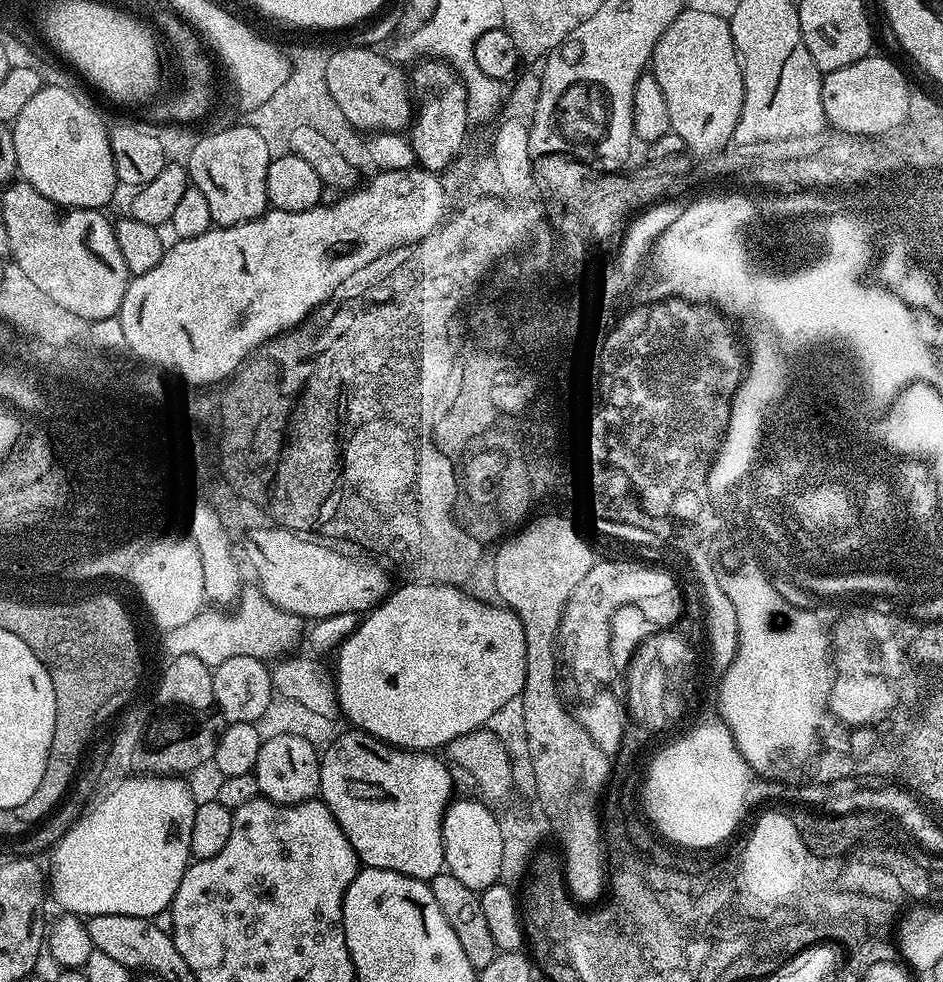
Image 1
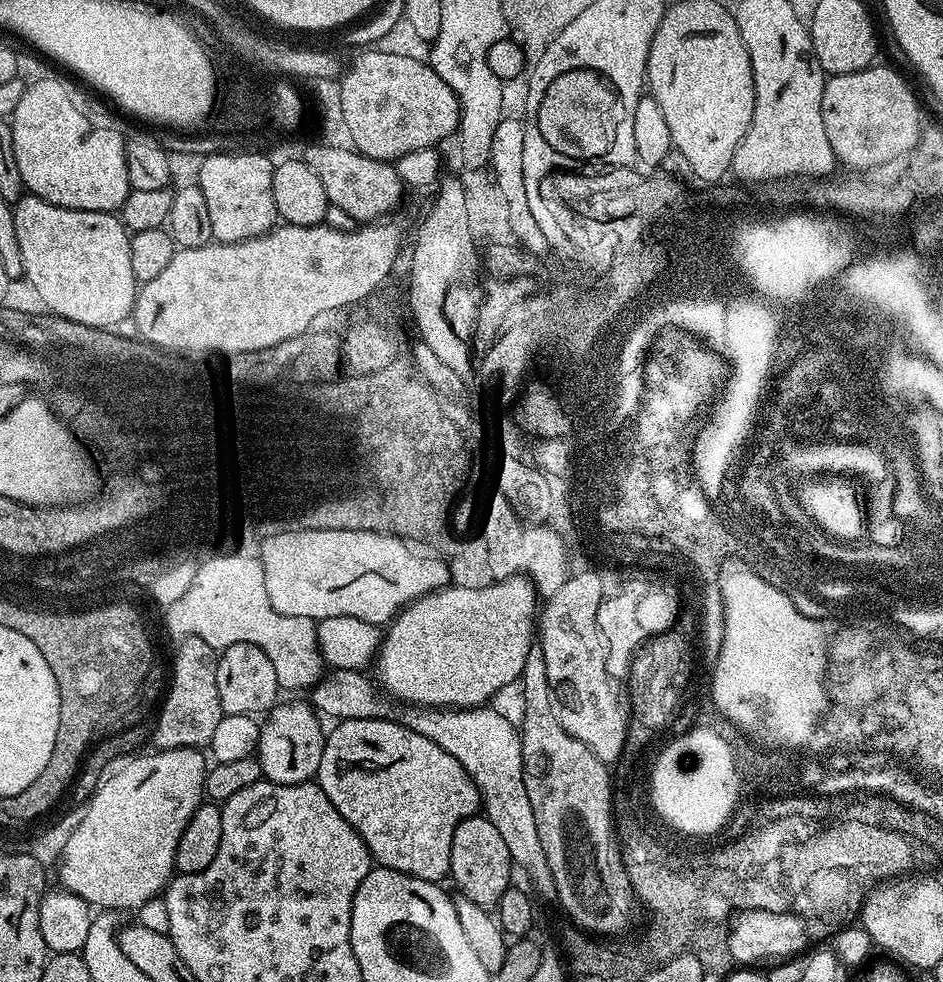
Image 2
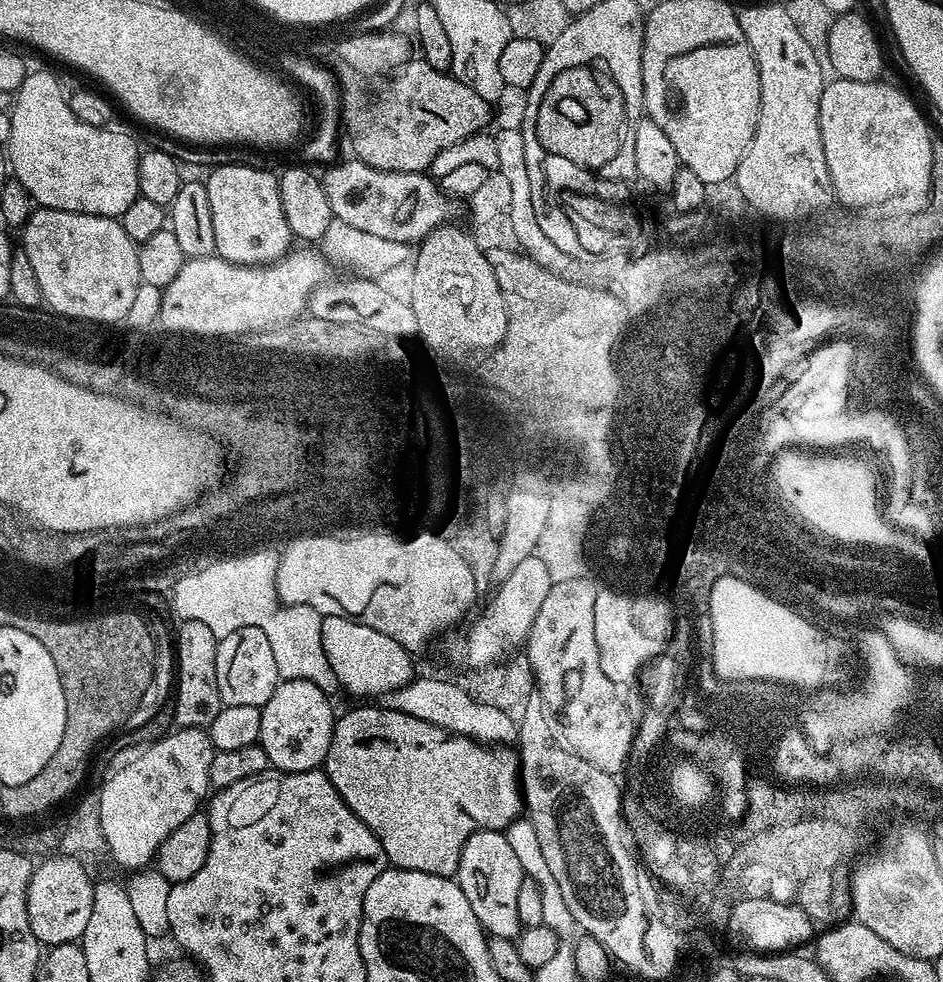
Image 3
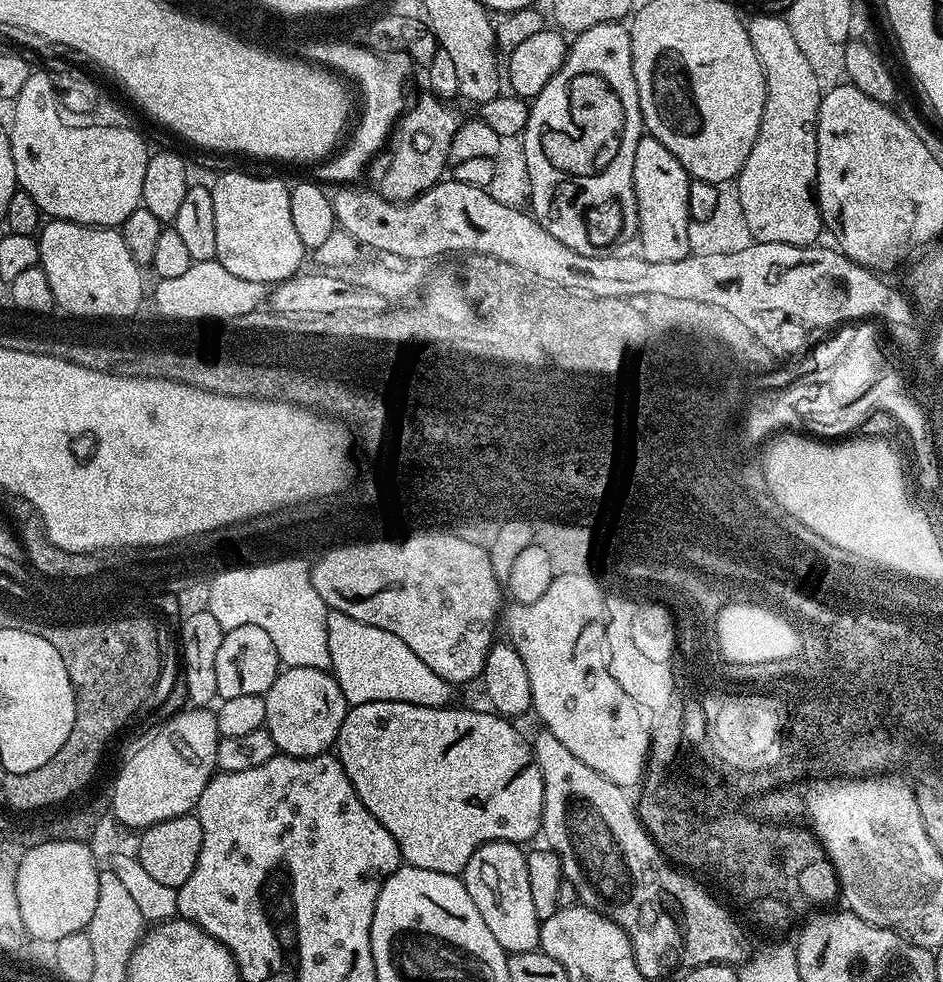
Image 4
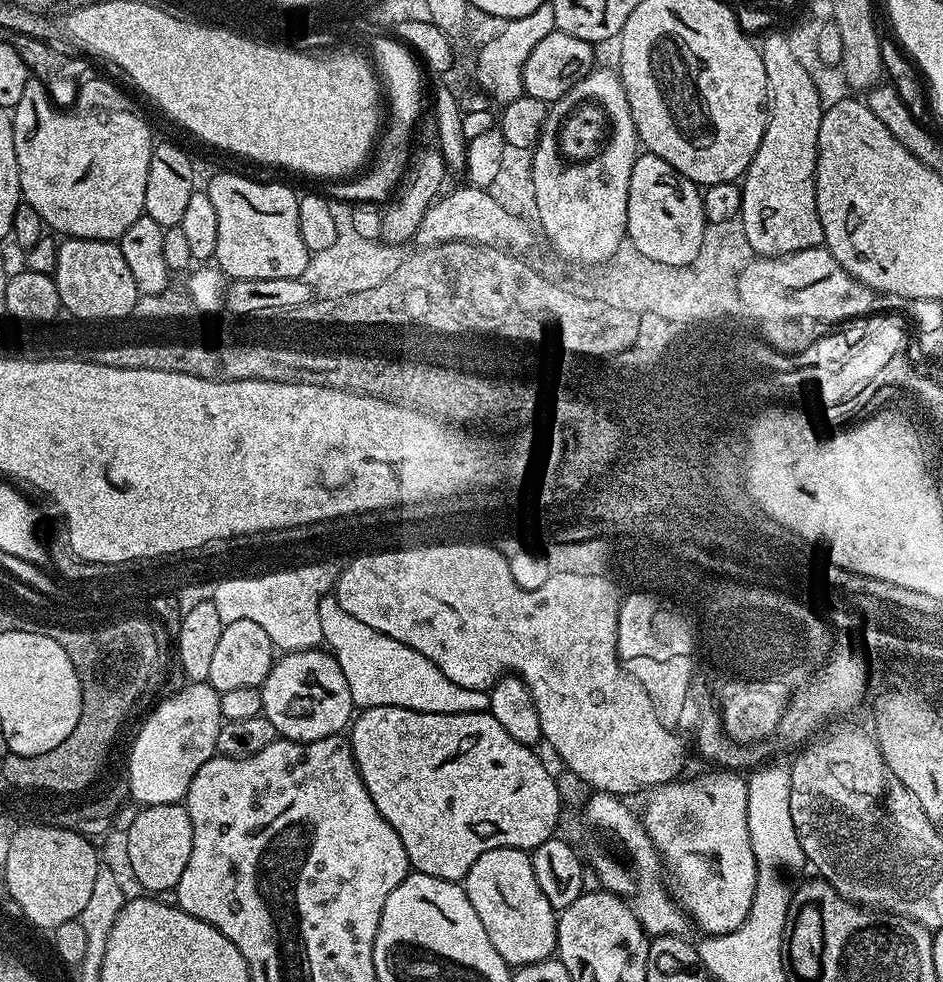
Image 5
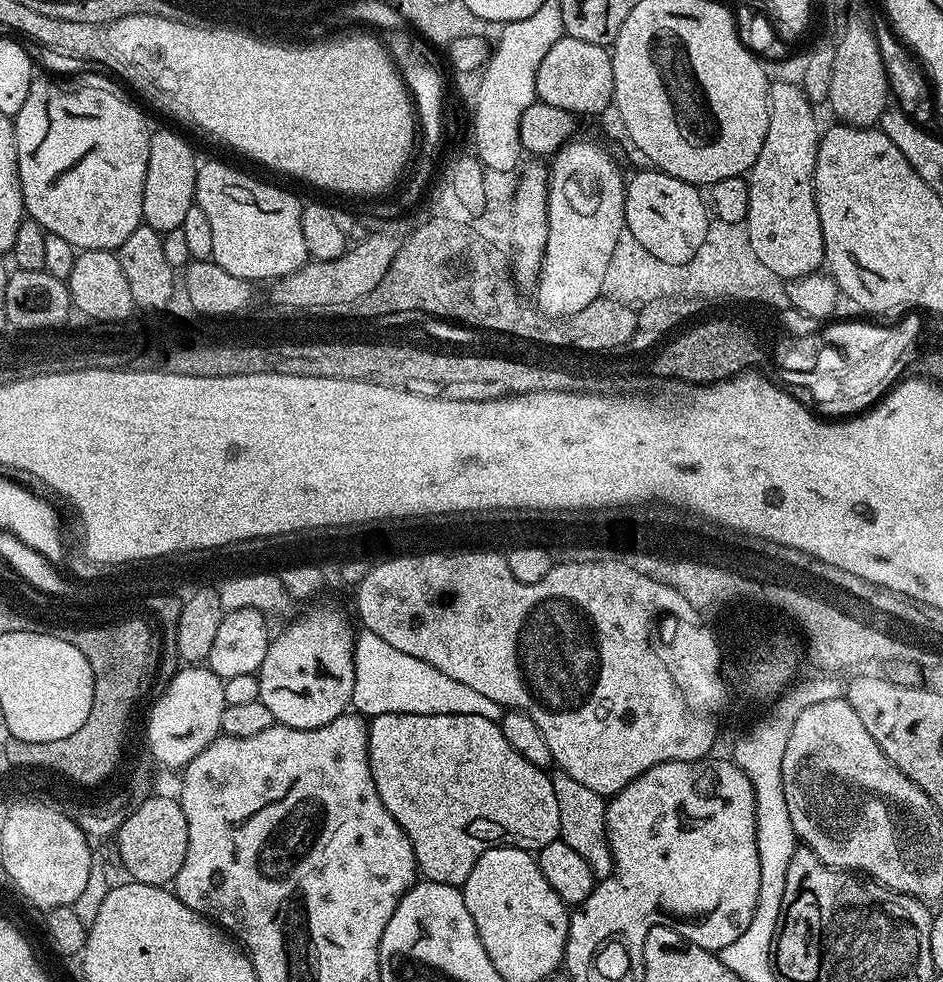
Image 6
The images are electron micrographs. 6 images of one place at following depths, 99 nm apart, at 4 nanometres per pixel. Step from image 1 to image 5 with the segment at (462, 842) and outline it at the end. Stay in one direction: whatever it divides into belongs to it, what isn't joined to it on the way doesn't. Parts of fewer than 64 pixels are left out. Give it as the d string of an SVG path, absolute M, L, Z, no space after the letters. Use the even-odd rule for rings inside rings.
M499 848L498 850L486 850L474 866L464 876L462 881L464 892L470 898L470 906L474 906L482 926L486 926L486 934L490 937L490 943L498 954L510 966L522 964L537 964L539 960L547 960L556 950L556 918L557 909L546 902L546 896L538 887L538 878L534 878L534 866L532 857L522 848Z

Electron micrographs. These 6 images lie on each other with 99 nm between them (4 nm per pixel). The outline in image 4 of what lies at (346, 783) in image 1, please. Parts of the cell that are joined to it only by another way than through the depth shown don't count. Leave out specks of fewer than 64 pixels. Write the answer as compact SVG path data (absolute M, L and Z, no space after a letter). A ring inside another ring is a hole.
M366 702L365 704L353 704L349 707L346 718L336 735L334 755L339 760L342 770L346 770L346 778L354 786L362 806L390 830L394 842L400 847L400 858L405 865L422 870L438 870L442 874L460 876L464 867L470 862L474 850L478 850L482 844L489 844L495 840L501 840L507 844L527 845L527 840L537 839L542 822L542 770L538 770L536 758L532 755L531 743L515 728L511 719L505 718L495 711L475 712L472 708L427 708L410 702Z

